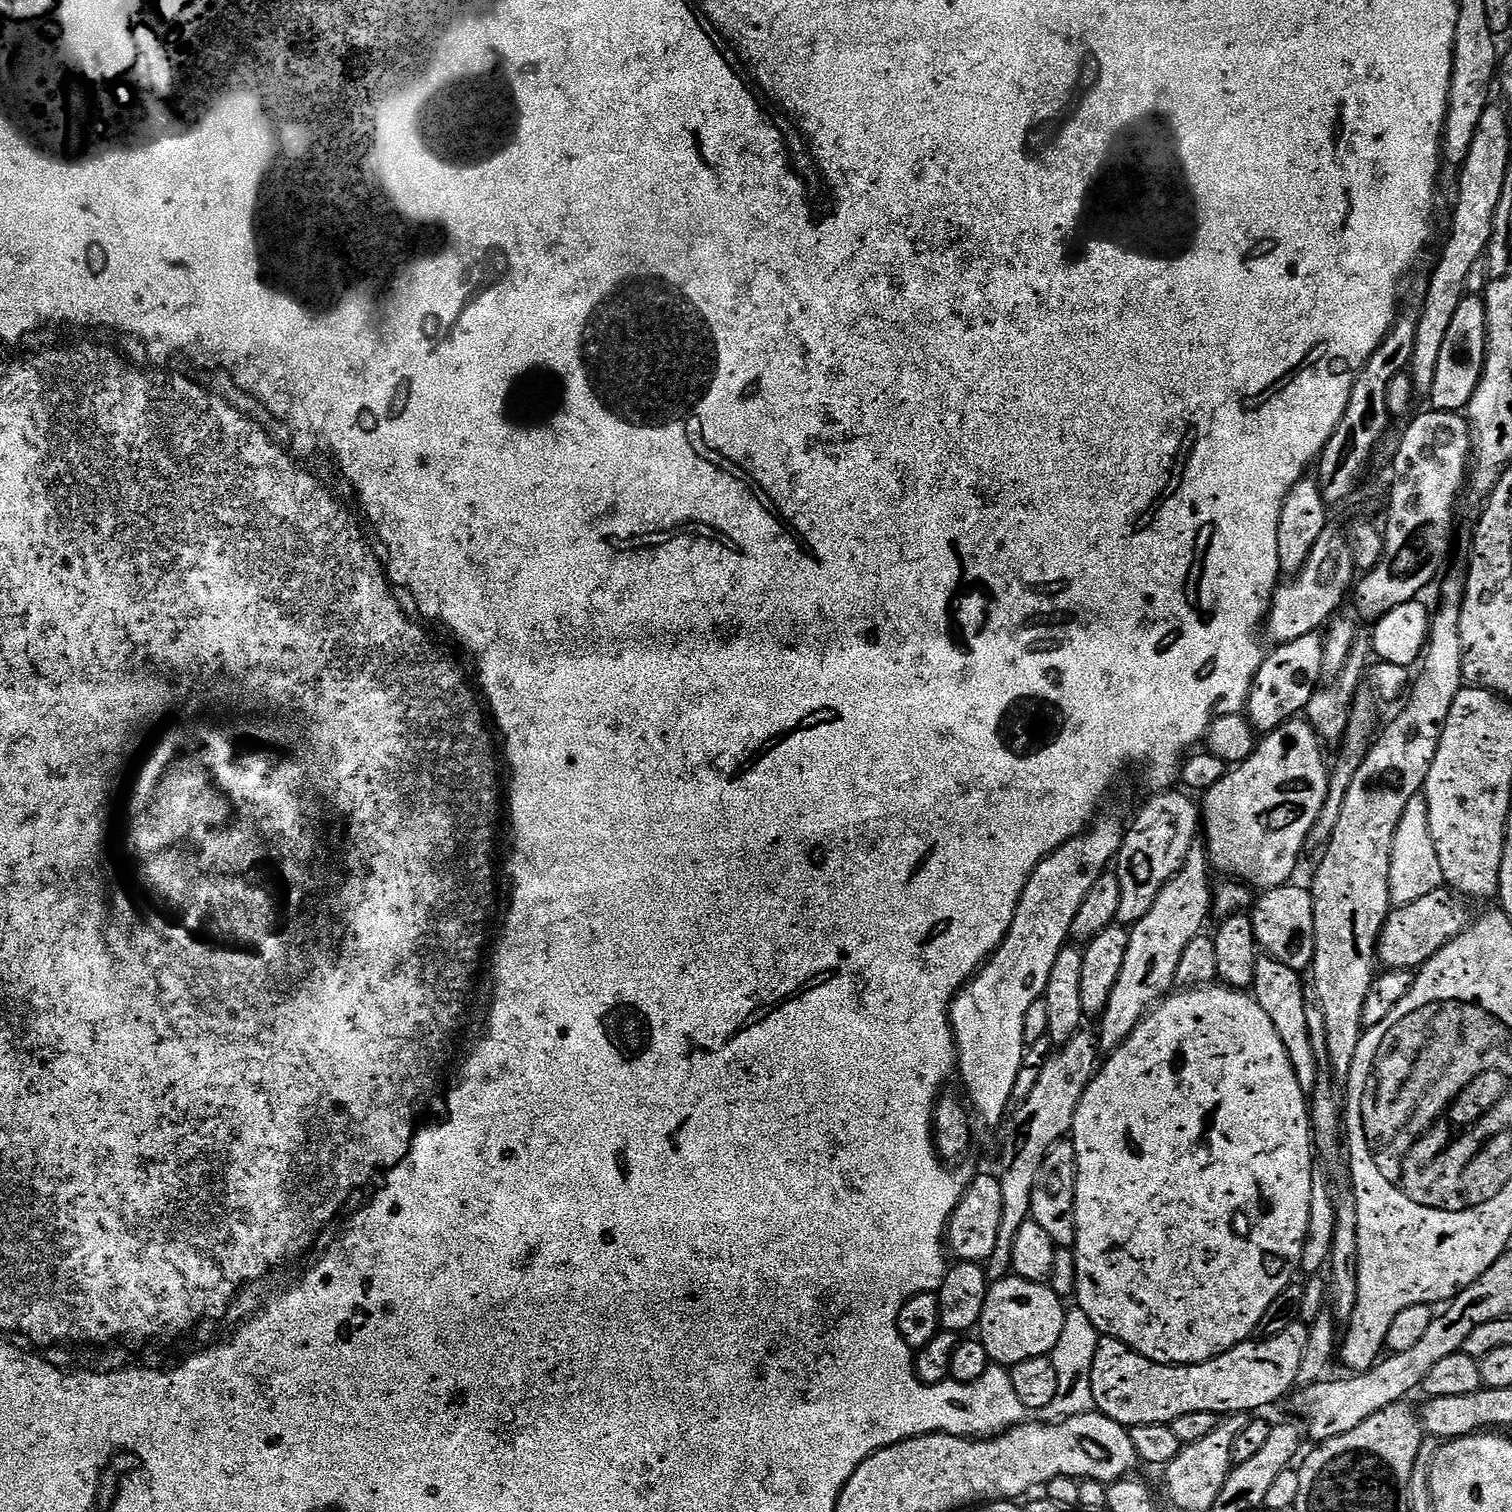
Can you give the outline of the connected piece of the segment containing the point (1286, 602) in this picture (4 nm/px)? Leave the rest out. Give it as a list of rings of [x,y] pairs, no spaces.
[[[1343,531],[1324,532],[1322,538],[1318,538],[1302,571],[1295,578],[1289,579],[1288,585],[1285,583],[1277,587],[1276,595],[1272,598],[1272,607],[1268,609],[1266,617],[1267,639],[1269,636],[1271,643],[1278,645],[1294,642],[1294,638],[1319,633],[1332,617],[1343,609],[1340,607],[1347,596],[1349,599],[1357,576],[1358,569],[1348,545],[1347,535]]]

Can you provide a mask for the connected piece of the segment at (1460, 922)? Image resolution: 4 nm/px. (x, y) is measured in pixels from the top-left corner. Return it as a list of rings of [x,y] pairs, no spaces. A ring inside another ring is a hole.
[[[1442,886],[1426,894],[1426,898],[1418,898],[1418,902],[1393,907],[1380,935],[1379,963],[1388,970],[1419,970],[1468,927],[1470,915],[1463,903],[1467,904],[1457,893]]]

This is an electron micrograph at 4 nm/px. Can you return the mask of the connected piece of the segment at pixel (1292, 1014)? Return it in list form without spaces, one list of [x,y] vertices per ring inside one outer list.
[[[1264,954],[1257,959],[1250,992],[1262,1006],[1262,1010],[1266,1010],[1270,1022],[1274,1022],[1274,1030],[1278,1030],[1278,1038],[1282,1038],[1282,1046],[1286,1046],[1286,1054],[1296,1071],[1298,1086],[1302,1086],[1305,1094],[1311,1094],[1316,1084],[1322,1079],[1322,1073],[1320,1073],[1322,1062],[1315,1056],[1314,1047],[1310,1042],[1304,1001],[1306,985],[1300,980],[1303,980],[1301,973],[1294,971],[1290,966],[1284,966],[1274,957]]]

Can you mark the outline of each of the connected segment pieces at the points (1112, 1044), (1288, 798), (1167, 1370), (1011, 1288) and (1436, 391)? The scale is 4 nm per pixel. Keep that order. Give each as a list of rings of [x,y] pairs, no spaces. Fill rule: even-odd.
[[[1196,859],[1185,860],[1176,876],[1166,882],[1154,906],[1150,906],[1150,914],[1131,925],[1128,934],[1130,946],[1126,946],[1122,974],[1118,974],[1114,994],[1110,994],[1110,1002],[1098,1020],[1098,1039],[1105,1053],[1115,1052],[1126,1038],[1132,1036],[1144,1017],[1173,991],[1178,962],[1182,962],[1182,950],[1186,950],[1192,939],[1205,931],[1204,923],[1212,912],[1213,885],[1208,884],[1209,861]]]
[[[1304,718],[1289,720],[1287,732],[1288,756],[1274,757],[1272,772],[1241,774],[1240,804],[1216,804],[1212,790],[1202,796],[1202,836],[1208,839],[1211,867],[1232,871],[1237,881],[1253,889],[1279,888],[1295,877],[1304,843],[1328,800],[1330,760],[1328,764],[1320,736]]]
[[[1297,1322],[1274,1338],[1249,1338],[1201,1364],[1159,1364],[1140,1356],[1113,1336],[1103,1337],[1094,1354],[1094,1370],[1090,1374],[1095,1411],[1129,1430],[1143,1424],[1171,1426],[1182,1414],[1194,1414],[1197,1410],[1221,1414],[1259,1413],[1256,1412],[1259,1408],[1278,1403],[1297,1387],[1298,1366],[1302,1366],[1302,1354],[1306,1354],[1308,1330],[1309,1325]]]
[[[1009,1274],[1003,1280],[995,1281],[989,1287],[986,1306],[978,1325],[978,1339],[986,1346],[989,1361],[996,1366],[1011,1366],[1026,1362],[1026,1358],[1038,1358],[1055,1353],[1061,1347],[1064,1338],[1065,1301],[1047,1284],[1023,1280],[1015,1274]]]
[[[1465,295],[1451,319],[1442,350],[1439,351],[1430,395],[1431,407],[1438,412],[1460,412],[1467,409],[1474,390],[1484,373],[1488,353],[1488,319],[1486,303],[1480,296]]]

